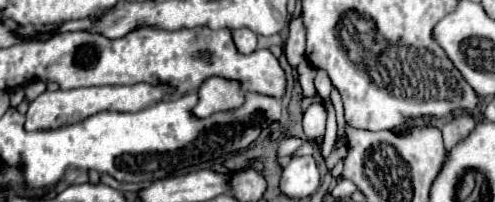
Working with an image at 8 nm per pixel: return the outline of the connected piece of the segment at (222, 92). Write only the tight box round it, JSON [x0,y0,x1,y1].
[193,77,245,119]

